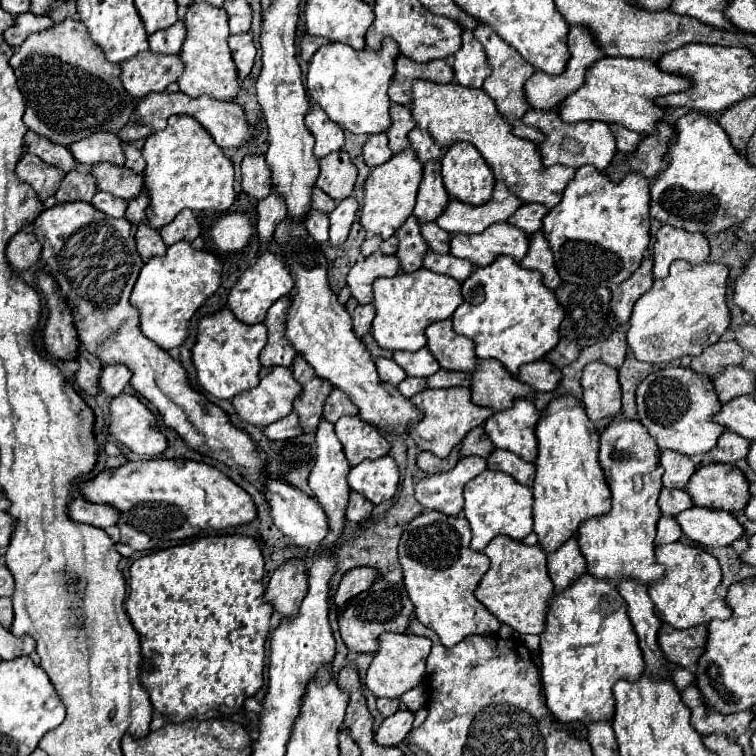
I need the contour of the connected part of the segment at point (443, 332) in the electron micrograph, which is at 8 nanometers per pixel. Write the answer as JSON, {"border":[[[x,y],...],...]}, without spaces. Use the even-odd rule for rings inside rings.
{"border":[[[451,319],[435,321],[425,329],[427,349],[449,371],[473,371],[477,365],[475,345],[451,327]]]}

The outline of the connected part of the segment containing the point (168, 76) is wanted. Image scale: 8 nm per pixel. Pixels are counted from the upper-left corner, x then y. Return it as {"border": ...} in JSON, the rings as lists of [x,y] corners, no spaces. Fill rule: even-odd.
{"border":[[[143,51],[121,63],[121,83],[125,91],[141,99],[147,93],[165,91],[165,87],[179,79],[181,75],[179,55],[159,55],[153,51]]]}

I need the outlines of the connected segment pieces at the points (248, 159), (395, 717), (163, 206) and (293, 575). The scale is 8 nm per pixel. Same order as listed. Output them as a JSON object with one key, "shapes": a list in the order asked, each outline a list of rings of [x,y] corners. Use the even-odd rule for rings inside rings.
{"shapes":[[[[245,155],[241,163],[241,185],[253,199],[263,199],[271,191],[271,171],[263,155]]],[[[397,711],[391,717],[387,717],[381,727],[375,731],[375,741],[379,745],[397,745],[403,741],[403,737],[409,733],[409,729],[413,727],[413,719],[415,715],[411,711]]],[[[187,115],[169,117],[163,131],[157,131],[145,139],[141,153],[147,163],[143,177],[147,195],[151,199],[149,207],[145,209],[145,217],[153,229],[161,229],[173,221],[181,209],[227,211],[233,205],[233,163],[195,119]]],[[[291,559],[283,567],[279,567],[269,579],[265,601],[273,605],[273,609],[283,619],[293,619],[299,613],[299,605],[307,593],[307,571],[301,559]]]]}

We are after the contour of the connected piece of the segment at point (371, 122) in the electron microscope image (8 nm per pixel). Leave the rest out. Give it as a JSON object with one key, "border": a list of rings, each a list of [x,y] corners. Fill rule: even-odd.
{"border":[[[383,37],[381,49],[373,51],[369,47],[357,51],[345,43],[329,43],[323,45],[313,59],[309,61],[309,71],[307,71],[307,91],[309,97],[327,113],[327,117],[341,125],[343,129],[351,131],[351,133],[365,133],[365,135],[373,135],[373,133],[381,133],[389,127],[389,97],[387,97],[387,85],[389,79],[393,77],[393,61],[399,55],[397,43],[391,37]]]}

